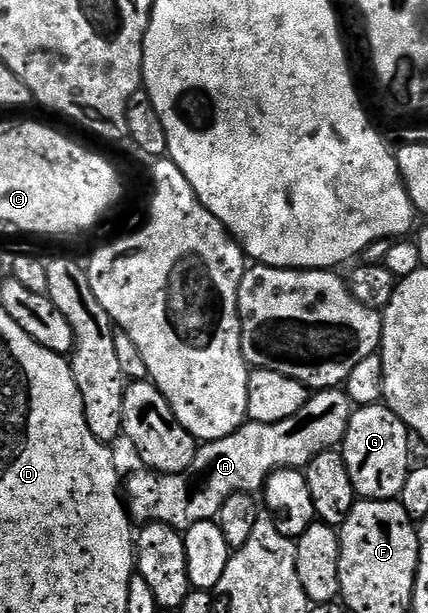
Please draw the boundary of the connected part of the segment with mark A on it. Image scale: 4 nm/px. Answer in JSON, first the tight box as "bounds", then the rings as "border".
{"bounds":[124,387,354,531],"border":[[[322,387],[292,419],[280,419],[280,423],[250,421],[224,439],[205,442],[195,453],[194,462],[180,473],[138,467],[124,481],[128,512],[135,522],[159,521],[179,531],[188,530],[201,521],[215,520],[220,507],[224,507],[232,495],[257,494],[277,469],[302,469],[316,455],[341,446],[354,411],[345,388]]]}

